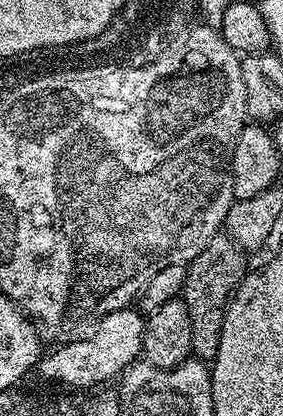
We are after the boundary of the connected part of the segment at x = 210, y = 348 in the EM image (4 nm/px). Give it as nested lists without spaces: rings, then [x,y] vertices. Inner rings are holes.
[[[219,235],[189,262],[180,297],[188,307],[188,319],[192,319],[192,353],[199,361],[213,362],[214,356],[218,354],[226,306],[248,272],[246,257],[247,254],[229,236]]]

